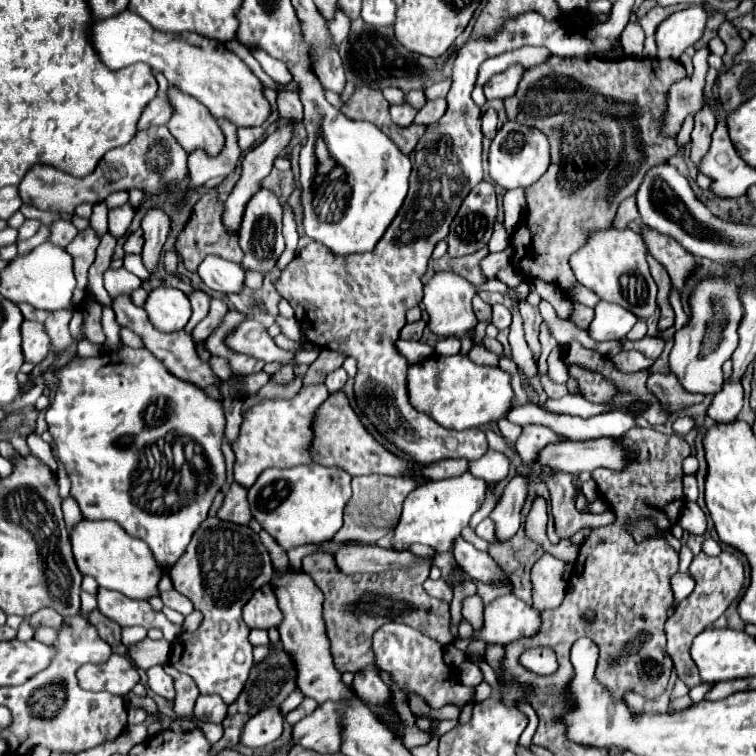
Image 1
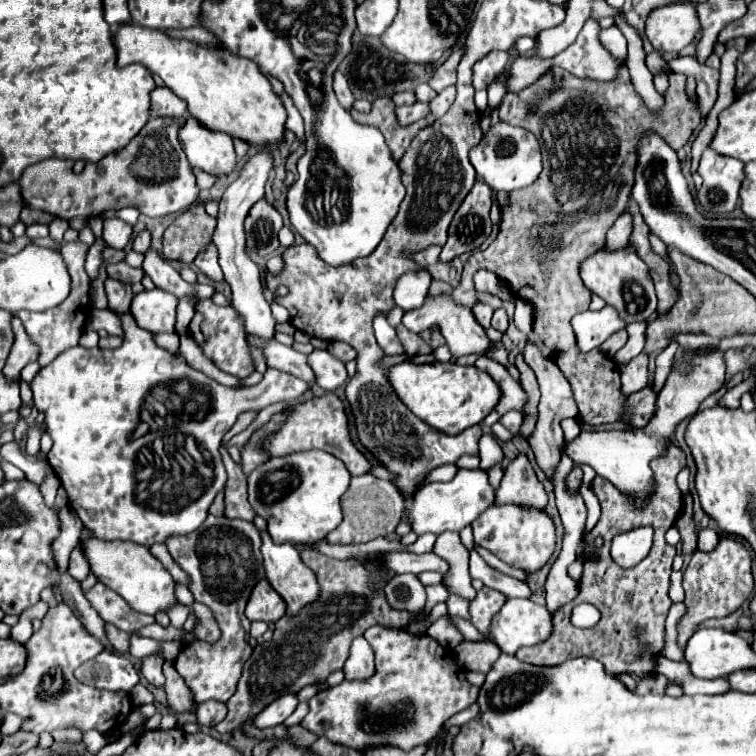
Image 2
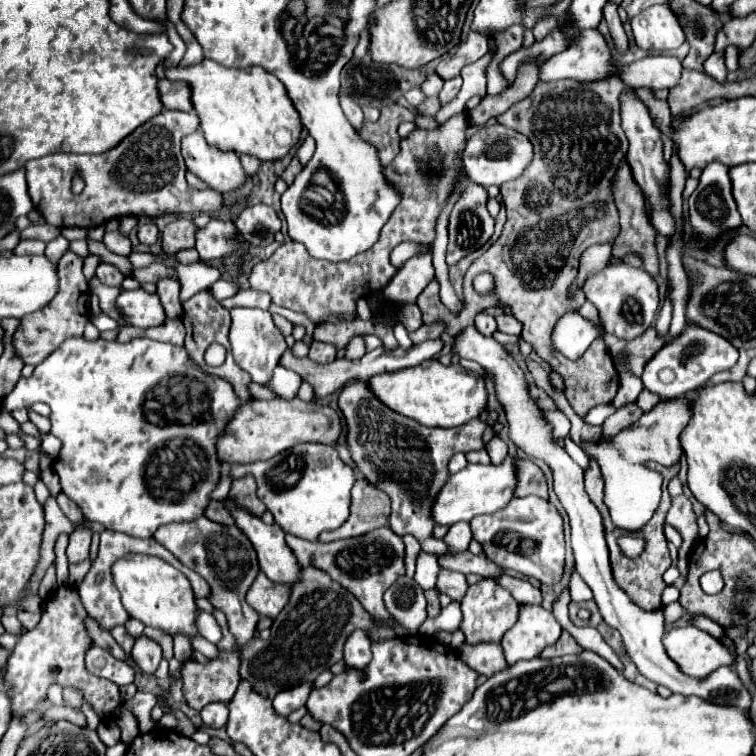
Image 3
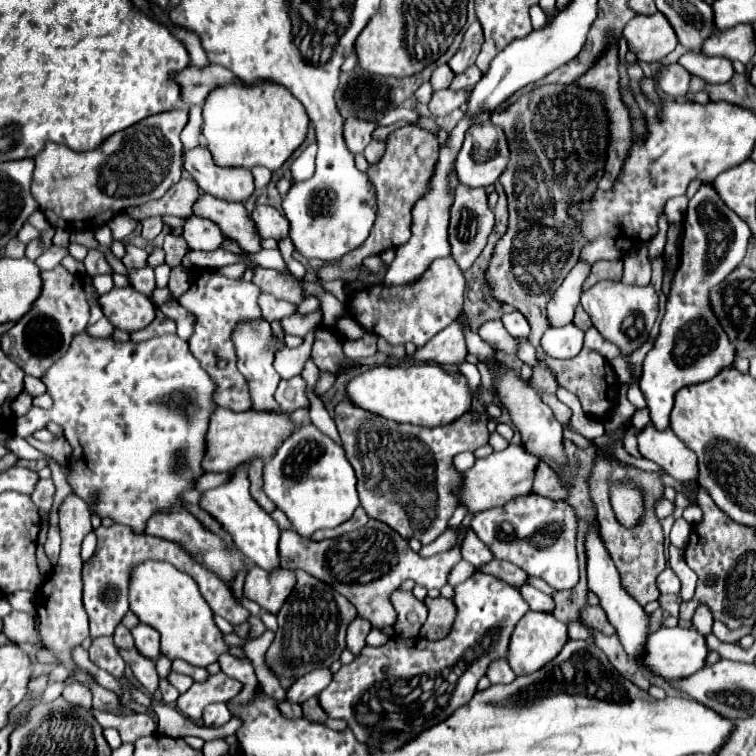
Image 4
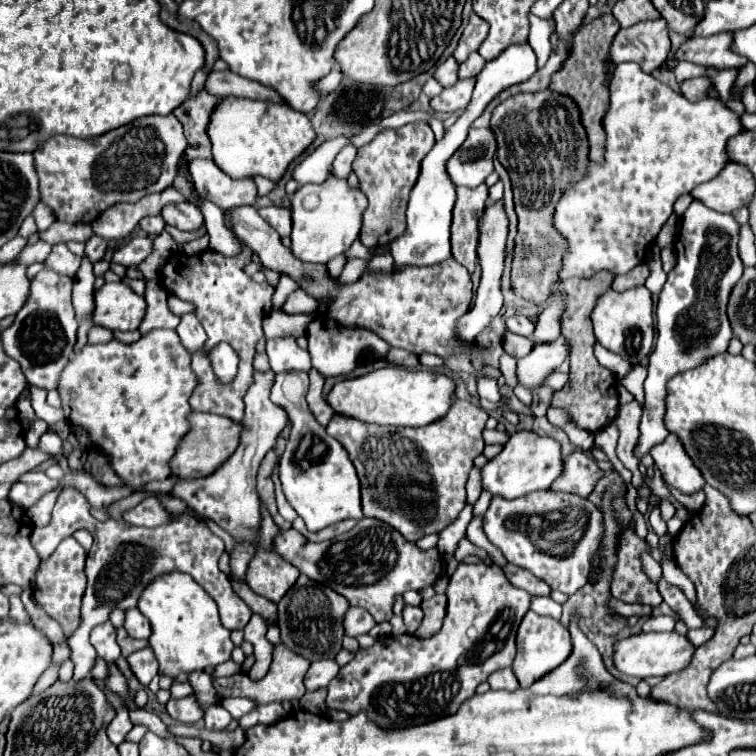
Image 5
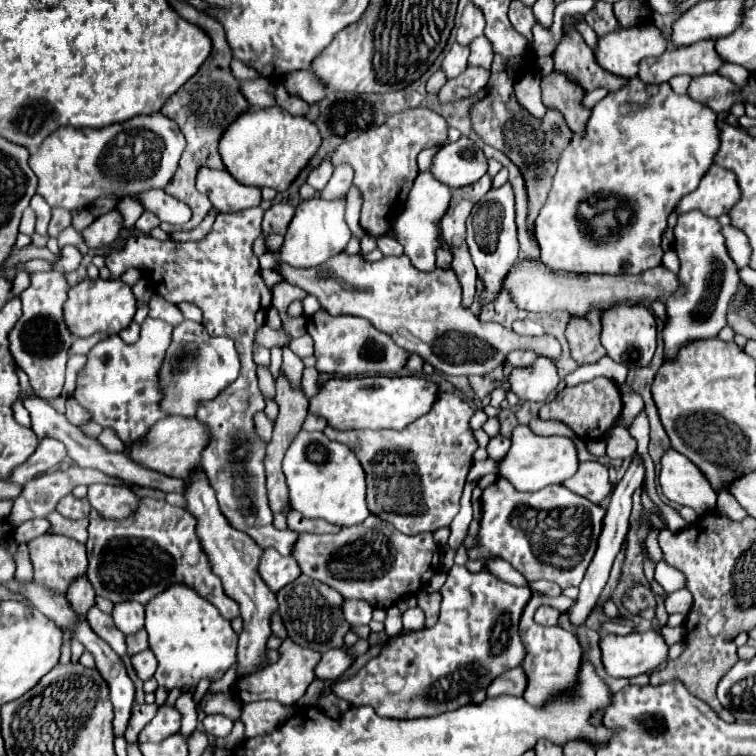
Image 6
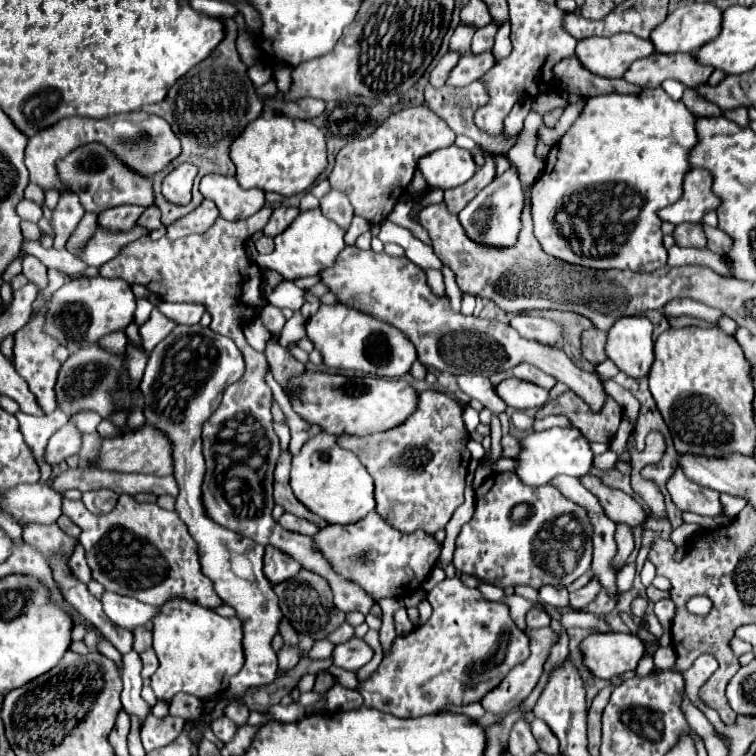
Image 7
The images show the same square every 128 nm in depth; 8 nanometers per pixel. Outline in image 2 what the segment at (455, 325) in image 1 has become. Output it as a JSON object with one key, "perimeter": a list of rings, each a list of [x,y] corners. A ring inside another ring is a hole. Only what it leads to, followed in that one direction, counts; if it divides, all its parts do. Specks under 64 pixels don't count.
{"perimeter":[[[436,296],[436,298],[428,298],[420,308],[416,310],[404,310],[404,316],[402,316],[402,324],[414,332],[414,334],[420,334],[424,330],[430,330],[432,324],[438,324],[440,326],[440,332],[442,336],[446,338],[446,344],[452,352],[454,358],[458,356],[466,356],[466,354],[488,354],[488,350],[494,346],[494,342],[486,336],[484,328],[476,322],[476,318],[472,316],[470,308],[464,308],[464,306],[458,306],[454,304],[450,298],[444,298],[444,296]]]}

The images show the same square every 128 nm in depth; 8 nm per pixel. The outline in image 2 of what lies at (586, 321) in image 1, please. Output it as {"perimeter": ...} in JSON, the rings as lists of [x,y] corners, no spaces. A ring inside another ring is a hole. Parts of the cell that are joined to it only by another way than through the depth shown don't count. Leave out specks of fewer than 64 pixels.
{"perimeter":[[[628,70],[620,72],[620,76],[614,82],[594,82],[576,78],[570,74],[558,74],[550,72],[542,76],[536,84],[504,96],[500,104],[500,120],[508,122],[512,126],[520,126],[536,134],[540,146],[542,146],[542,174],[538,180],[526,188],[514,190],[508,194],[508,204],[502,208],[502,224],[498,238],[478,254],[472,254],[464,266],[462,282],[458,288],[448,292],[448,284],[442,280],[432,280],[432,286],[428,290],[430,296],[448,296],[460,306],[472,308],[478,304],[476,292],[472,290],[472,276],[478,268],[486,268],[494,272],[514,296],[526,300],[534,308],[534,322],[532,330],[538,334],[538,338],[544,342],[546,348],[552,350],[552,360],[562,370],[566,380],[572,386],[574,400],[578,404],[578,418],[590,426],[596,424],[608,424],[620,420],[624,396],[620,394],[620,368],[612,358],[606,358],[600,350],[590,350],[586,354],[578,352],[576,340],[572,336],[570,318],[576,312],[584,312],[590,306],[590,292],[584,288],[584,282],[580,280],[580,264],[586,256],[596,254],[604,246],[604,236],[610,230],[610,226],[618,220],[618,216],[626,210],[626,200],[632,190],[632,168],[636,164],[636,142],[638,136],[644,130],[656,130],[670,146],[672,150],[680,150],[686,140],[690,138],[692,130],[700,122],[700,106],[698,102],[690,100],[686,94],[686,76],[672,72],[668,76],[670,88],[666,92],[666,104],[660,112],[650,112],[640,96],[636,94]]]}

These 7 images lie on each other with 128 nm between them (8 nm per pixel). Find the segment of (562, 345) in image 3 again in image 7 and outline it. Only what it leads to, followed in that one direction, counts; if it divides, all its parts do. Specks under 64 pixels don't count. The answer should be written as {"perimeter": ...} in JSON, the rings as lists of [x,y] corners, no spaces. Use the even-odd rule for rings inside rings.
{"perimeter":[[[508,376],[496,386],[496,394],[516,410],[528,410],[528,408],[540,408],[548,400],[548,390],[532,384],[516,380],[514,376]]]}

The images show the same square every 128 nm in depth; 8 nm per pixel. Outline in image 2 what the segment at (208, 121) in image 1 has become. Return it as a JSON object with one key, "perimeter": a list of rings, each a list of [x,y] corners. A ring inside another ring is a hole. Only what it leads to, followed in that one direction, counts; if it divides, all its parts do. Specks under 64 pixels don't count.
{"perimeter":[[[190,116],[190,118],[186,118],[186,124],[180,128],[178,138],[182,142],[182,148],[184,148],[192,168],[200,168],[212,176],[230,174],[234,170],[236,152],[234,152],[234,142],[230,136],[224,136],[222,132],[208,132],[208,128],[204,128],[198,120],[194,120],[194,116]]]}

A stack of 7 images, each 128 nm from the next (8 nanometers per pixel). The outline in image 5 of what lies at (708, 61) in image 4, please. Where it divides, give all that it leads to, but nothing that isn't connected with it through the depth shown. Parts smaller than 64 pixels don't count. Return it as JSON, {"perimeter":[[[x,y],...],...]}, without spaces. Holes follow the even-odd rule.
{"perimeter":[[[680,62],[680,64],[674,68],[674,74],[676,74],[678,84],[682,84],[682,82],[688,80],[688,78],[700,76],[700,74],[704,74],[704,72],[706,72],[706,70],[704,70],[702,66],[696,66],[696,64],[692,64],[692,62]],[[712,70],[712,82],[718,88],[722,102],[730,100],[730,88],[732,88],[732,82],[736,78],[736,72],[738,70],[720,70],[720,72]]]}

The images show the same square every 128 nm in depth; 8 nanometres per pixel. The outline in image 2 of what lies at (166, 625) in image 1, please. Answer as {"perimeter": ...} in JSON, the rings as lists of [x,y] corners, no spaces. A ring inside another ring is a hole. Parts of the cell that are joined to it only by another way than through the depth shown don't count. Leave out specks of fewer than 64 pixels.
{"perimeter":[[[96,582],[84,592],[84,596],[108,624],[114,624],[124,632],[134,632],[136,628],[154,622],[152,616],[132,612],[132,608],[128,608],[128,604],[124,604],[124,600],[120,600],[120,596],[116,596],[116,592],[106,588],[102,582]]]}

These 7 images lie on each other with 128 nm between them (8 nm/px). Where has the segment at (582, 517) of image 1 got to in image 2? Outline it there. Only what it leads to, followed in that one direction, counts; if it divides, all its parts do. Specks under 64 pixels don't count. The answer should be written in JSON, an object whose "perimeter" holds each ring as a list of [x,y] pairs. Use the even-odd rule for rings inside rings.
{"perimeter":[[[526,344],[524,348],[524,360],[526,364],[534,370],[536,378],[538,378],[538,386],[540,386],[540,404],[538,404],[538,420],[536,420],[536,428],[534,428],[534,434],[530,436],[530,446],[536,454],[536,460],[540,464],[540,468],[548,474],[548,478],[552,478],[554,474],[554,466],[556,462],[560,460],[560,450],[564,446],[562,442],[562,428],[560,428],[560,422],[564,418],[576,418],[578,416],[578,408],[576,408],[576,402],[574,402],[574,396],[572,396],[572,388],[568,384],[568,380],[564,378],[564,374],[560,372],[560,368],[556,368],[556,364],[548,358],[544,358],[540,354],[540,348],[536,348],[534,344]]]}

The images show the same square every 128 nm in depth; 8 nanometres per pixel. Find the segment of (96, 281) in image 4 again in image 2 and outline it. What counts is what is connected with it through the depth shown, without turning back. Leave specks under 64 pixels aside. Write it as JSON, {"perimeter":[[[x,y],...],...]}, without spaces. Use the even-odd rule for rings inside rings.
{"perimeter":[[[96,240],[94,246],[90,246],[88,250],[88,256],[86,256],[86,272],[88,276],[94,280],[98,276],[98,268],[100,268],[100,250],[102,250],[102,242]],[[118,314],[116,316],[120,318],[122,322],[122,330],[124,330],[124,342],[120,348],[116,350],[104,350],[104,348],[84,348],[84,346],[74,346],[74,348],[68,348],[64,352],[60,352],[48,366],[40,368],[38,374],[34,376],[32,380],[32,394],[34,394],[34,406],[38,410],[44,410],[44,414],[48,414],[48,428],[46,432],[50,434],[50,438],[54,440],[54,446],[48,454],[48,464],[54,468],[54,472],[58,474],[60,482],[64,484],[66,492],[68,492],[68,500],[74,508],[74,512],[78,514],[78,518],[84,522],[84,526],[88,526],[90,530],[94,530],[94,536],[100,538],[100,540],[130,540],[130,542],[136,542],[136,544],[142,544],[142,546],[152,546],[156,542],[164,542],[168,536],[172,534],[188,534],[192,530],[196,530],[208,516],[208,508],[214,500],[214,496],[224,490],[224,484],[226,484],[226,470],[224,470],[224,464],[222,464],[222,458],[220,458],[220,442],[222,442],[222,436],[232,428],[232,424],[236,422],[238,414],[242,412],[260,412],[264,410],[266,406],[270,404],[276,404],[276,402],[288,402],[288,400],[296,400],[300,398],[302,394],[306,394],[310,390],[310,386],[304,382],[304,380],[298,380],[294,376],[288,376],[280,370],[266,370],[264,378],[260,384],[256,386],[250,386],[250,388],[228,388],[228,386],[222,386],[218,384],[216,380],[208,378],[204,372],[200,370],[194,370],[192,366],[188,366],[188,362],[184,360],[184,356],[178,356],[178,354],[170,354],[168,350],[160,348],[154,340],[154,334],[148,332],[148,330],[142,330],[134,320],[132,316],[128,314]],[[192,436],[196,442],[200,442],[208,452],[210,452],[210,462],[196,462],[192,456],[184,456],[188,454],[186,452],[186,438]],[[182,458],[182,460],[180,460]],[[180,466],[180,468],[176,468]],[[94,476],[100,476],[102,480],[98,484],[92,482]]]}

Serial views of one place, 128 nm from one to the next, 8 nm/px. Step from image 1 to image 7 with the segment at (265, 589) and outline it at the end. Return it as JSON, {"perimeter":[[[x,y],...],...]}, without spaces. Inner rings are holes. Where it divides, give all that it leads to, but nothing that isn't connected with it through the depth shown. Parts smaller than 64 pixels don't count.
{"perimeter":[[[272,546],[266,548],[266,552],[264,552],[264,574],[272,584],[278,584],[280,580],[288,580],[288,578],[296,576],[296,572],[300,568],[302,568],[300,562],[292,560],[284,552],[280,552],[278,548],[272,548]]]}

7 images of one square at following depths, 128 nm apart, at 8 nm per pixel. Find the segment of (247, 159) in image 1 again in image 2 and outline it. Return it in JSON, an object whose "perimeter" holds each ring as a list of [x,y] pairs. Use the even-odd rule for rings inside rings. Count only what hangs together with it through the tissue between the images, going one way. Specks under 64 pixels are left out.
{"perimeter":[[[260,152],[258,156],[250,158],[248,164],[244,166],[240,178],[228,186],[220,200],[220,210],[218,210],[218,226],[214,230],[214,244],[220,252],[220,268],[224,272],[224,280],[232,288],[232,308],[240,314],[244,320],[244,334],[246,336],[258,336],[262,340],[272,340],[274,338],[274,326],[276,320],[270,314],[270,306],[266,304],[262,296],[262,280],[258,266],[252,262],[248,250],[246,250],[246,234],[244,234],[244,216],[248,210],[264,198],[264,184],[268,180],[272,168],[272,158],[266,152]]]}

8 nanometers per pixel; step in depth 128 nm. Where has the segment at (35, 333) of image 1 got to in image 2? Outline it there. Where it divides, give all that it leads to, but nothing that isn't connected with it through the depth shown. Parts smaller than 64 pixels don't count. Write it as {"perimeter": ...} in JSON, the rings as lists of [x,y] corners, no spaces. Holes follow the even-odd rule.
{"perimeter":[[[16,316],[12,318],[12,330],[14,330],[14,344],[4,364],[4,376],[6,380],[20,380],[20,370],[28,362],[36,360],[36,346],[28,344],[28,334],[24,332],[22,320]]]}

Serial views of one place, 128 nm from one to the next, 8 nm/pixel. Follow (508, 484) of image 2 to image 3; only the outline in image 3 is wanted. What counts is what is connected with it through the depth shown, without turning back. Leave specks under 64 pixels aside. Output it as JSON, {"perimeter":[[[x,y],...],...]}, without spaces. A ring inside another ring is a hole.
{"perimeter":[[[520,460],[520,484],[516,488],[516,496],[540,496],[548,500],[548,486],[546,476],[532,460]]]}

